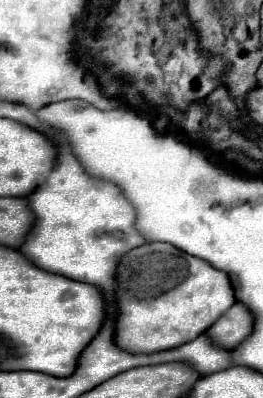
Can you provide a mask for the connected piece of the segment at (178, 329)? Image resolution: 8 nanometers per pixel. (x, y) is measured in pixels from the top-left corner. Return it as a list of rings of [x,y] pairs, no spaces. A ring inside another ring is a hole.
[[[144,243],[118,259],[118,321],[114,343],[128,353],[174,349],[202,335],[236,303],[230,279],[206,261],[186,255],[170,243]]]

